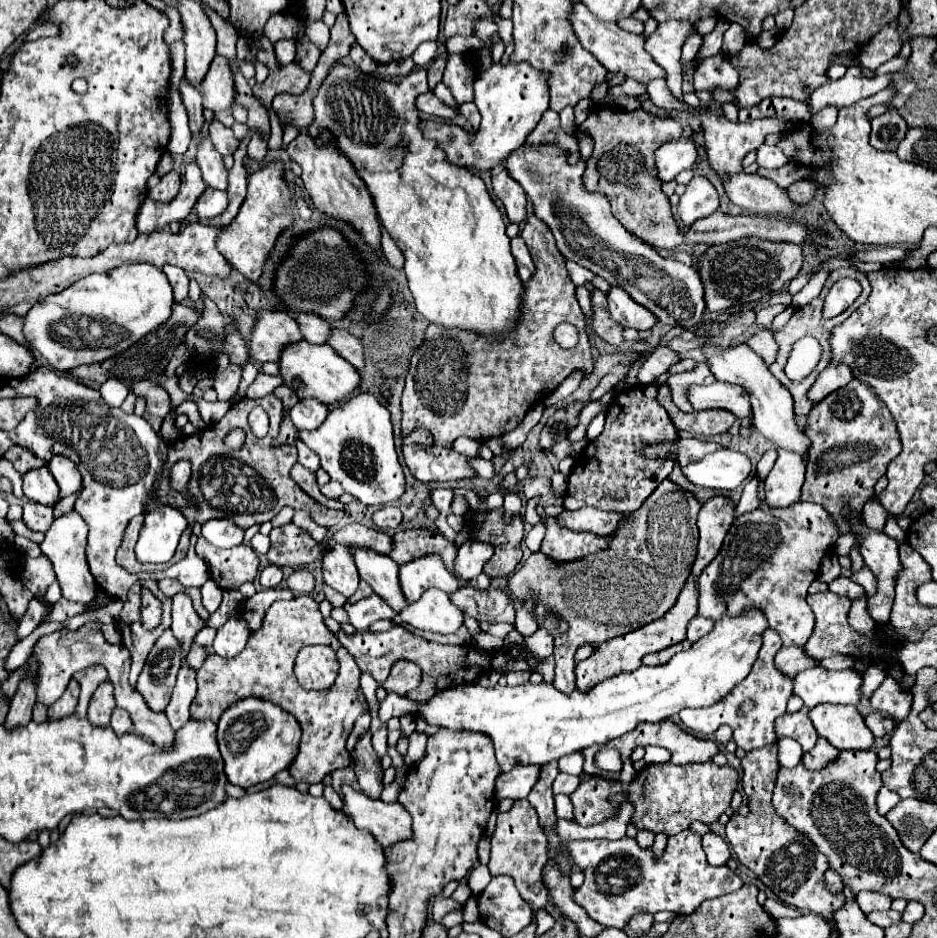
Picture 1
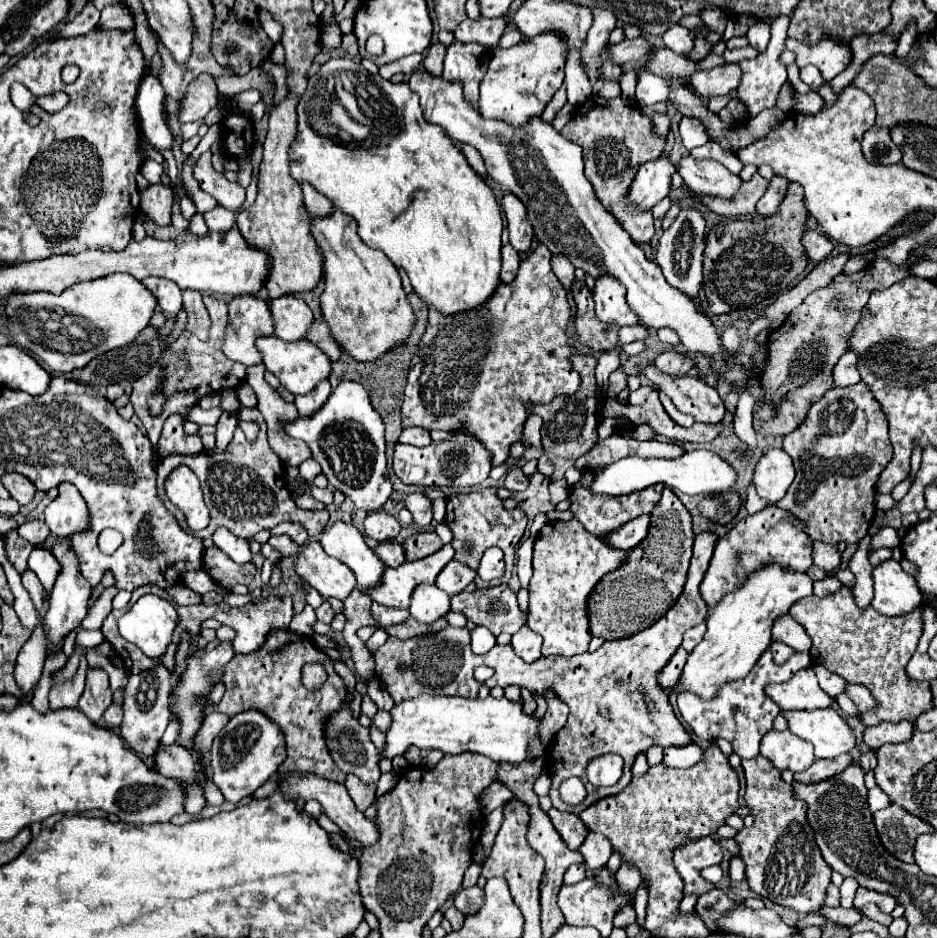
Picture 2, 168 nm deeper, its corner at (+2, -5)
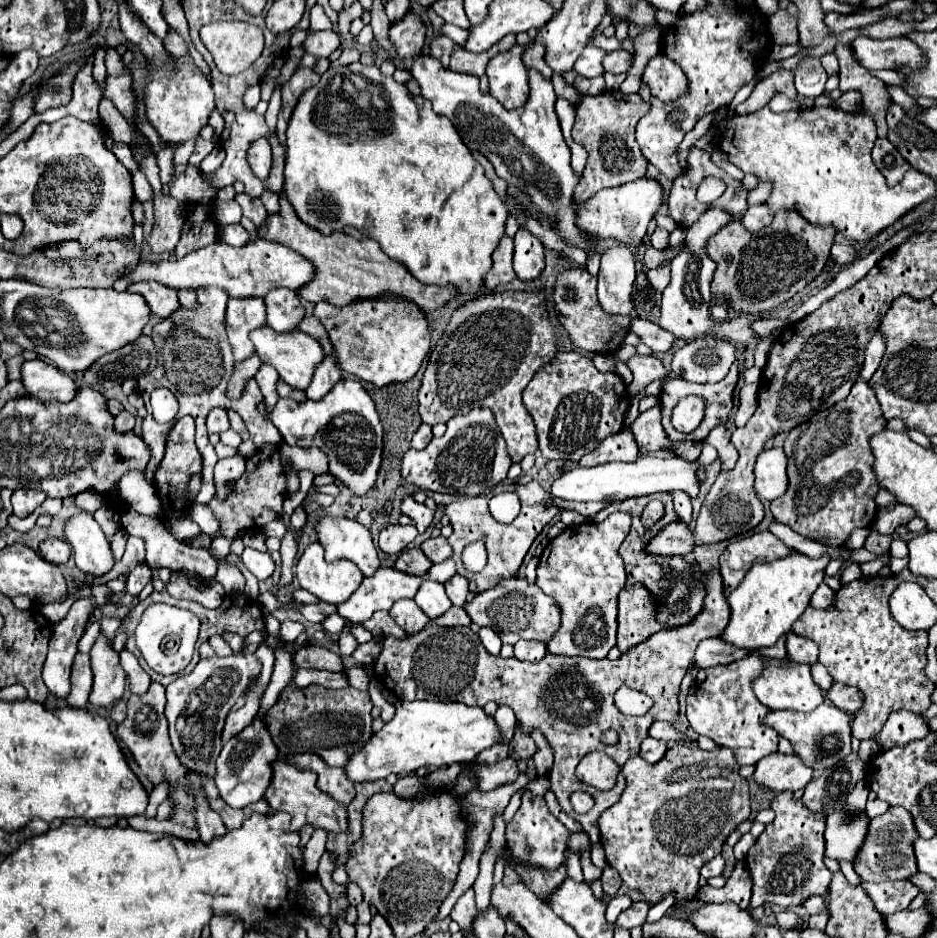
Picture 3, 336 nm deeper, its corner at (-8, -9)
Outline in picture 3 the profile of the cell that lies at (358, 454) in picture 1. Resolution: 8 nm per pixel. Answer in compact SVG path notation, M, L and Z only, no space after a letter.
M341 379L319 401L305 399L303 403L297 403L295 399L279 399L271 413L271 423L279 429L287 445L313 445L329 455L329 473L353 493L365 495L375 485L381 465L383 427L375 403L357 379Z

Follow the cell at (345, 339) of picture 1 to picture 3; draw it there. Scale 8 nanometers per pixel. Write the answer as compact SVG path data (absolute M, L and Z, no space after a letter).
M311 315L311 317L303 317L297 329L303 331L303 333L307 333L307 335L311 335L313 339L317 339L319 345L323 347L323 351L333 353L333 345L331 345L331 341L329 341L329 335L327 335L327 331L323 329L323 325L321 325L319 319L315 319L313 315Z

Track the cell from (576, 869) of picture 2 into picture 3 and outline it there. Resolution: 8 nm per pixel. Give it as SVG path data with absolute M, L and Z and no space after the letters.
M569 851L567 855L567 861L565 861L565 867L567 867L567 875L573 879L573 881L583 881L583 871L581 871L581 859L575 851Z

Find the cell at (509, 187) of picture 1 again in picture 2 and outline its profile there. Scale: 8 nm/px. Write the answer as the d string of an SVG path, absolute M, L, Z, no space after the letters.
M505 193L503 199L503 211L507 217L507 229L509 229L509 241L511 245L519 251L525 253L531 247L531 237L533 237L533 229L531 223L527 221L527 211L525 205L521 203L521 199L517 199L513 193Z

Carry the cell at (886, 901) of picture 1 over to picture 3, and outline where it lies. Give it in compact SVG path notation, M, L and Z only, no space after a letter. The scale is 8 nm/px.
M909 879L885 881L885 883L863 883L863 889L869 893L871 901L875 903L875 909L881 915L907 909L913 897L919 893L919 887L915 887Z

